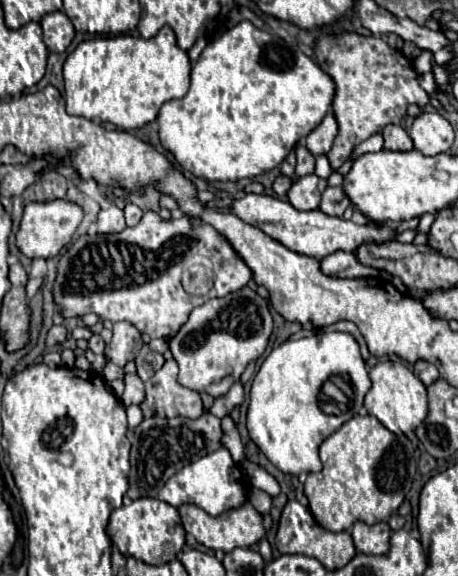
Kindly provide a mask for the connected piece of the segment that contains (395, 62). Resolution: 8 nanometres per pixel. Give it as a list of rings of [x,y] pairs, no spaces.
[[[343,33],[339,37],[325,35],[315,43],[315,53],[317,53],[317,63],[321,65],[321,69],[337,85],[333,111],[335,111],[335,117],[337,117],[337,123],[339,123],[339,133],[335,137],[333,149],[327,153],[333,169],[339,169],[347,161],[347,157],[349,157],[349,153],[353,151],[355,145],[359,145],[361,141],[369,139],[375,133],[381,133],[383,127],[389,125],[389,123],[399,125],[401,117],[407,115],[407,107],[411,103],[417,103],[421,107],[425,107],[429,103],[429,95],[419,85],[413,63],[401,51],[391,49],[385,43],[385,39],[381,39],[381,37],[361,37],[361,35],[355,35],[355,33]]]

